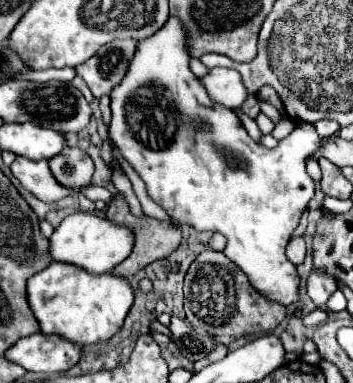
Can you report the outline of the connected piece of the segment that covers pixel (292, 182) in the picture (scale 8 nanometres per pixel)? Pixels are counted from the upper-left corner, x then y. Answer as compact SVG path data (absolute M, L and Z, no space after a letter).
M169 19L159 33L143 39L123 83L111 91L113 119L109 137L143 179L149 197L161 205L175 223L189 225L195 231L213 229L225 235L225 255L247 273L261 295L265 293L279 303L295 303L299 299L299 275L295 265L285 257L285 247L313 197L315 183L305 173L305 159L323 147L323 137L311 131L311 125L297 125L275 149L255 143L243 129L235 111L213 103L205 95L201 81L189 69L189 59L191 55L187 53L179 19Z

